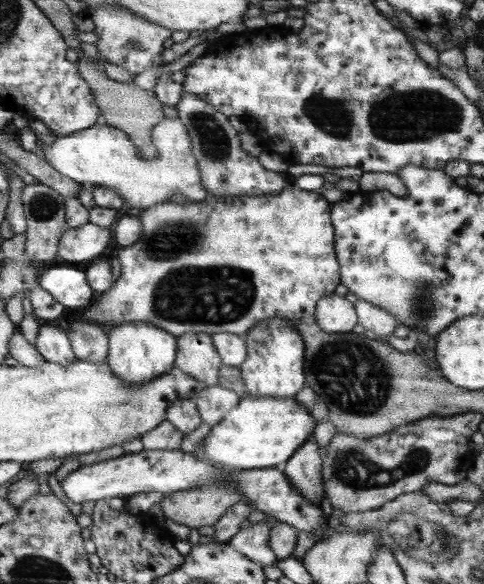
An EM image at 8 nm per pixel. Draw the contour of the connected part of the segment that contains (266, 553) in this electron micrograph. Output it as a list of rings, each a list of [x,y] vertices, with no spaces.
[[[266,514],[266,520],[262,523],[251,523],[250,527],[238,530],[234,536],[225,540],[230,548],[237,549],[242,556],[254,561],[254,564],[270,565],[275,560],[275,554],[268,546],[270,527],[276,522],[273,516]]]

